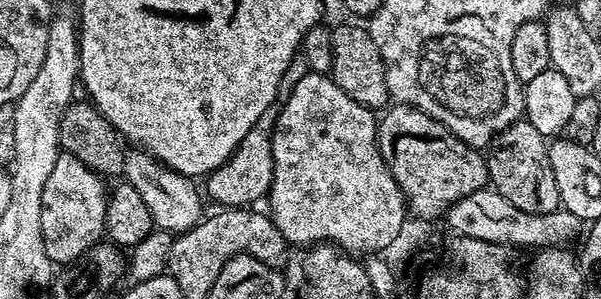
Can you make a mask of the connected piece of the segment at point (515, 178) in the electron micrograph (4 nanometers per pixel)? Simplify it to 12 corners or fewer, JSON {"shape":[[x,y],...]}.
{"shape":[[516,120],[491,142],[489,184],[529,213],[559,208],[548,139]]}

